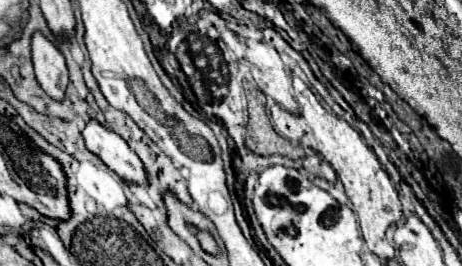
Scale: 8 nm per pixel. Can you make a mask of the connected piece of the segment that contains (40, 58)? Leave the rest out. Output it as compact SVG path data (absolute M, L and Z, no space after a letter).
M39 32L33 34L31 50L33 50L33 66L35 66L37 82L41 84L41 88L45 90L47 96L61 102L65 98L65 90L67 90L67 84L69 84L65 58Z

